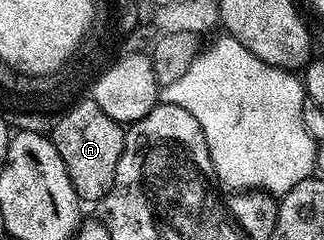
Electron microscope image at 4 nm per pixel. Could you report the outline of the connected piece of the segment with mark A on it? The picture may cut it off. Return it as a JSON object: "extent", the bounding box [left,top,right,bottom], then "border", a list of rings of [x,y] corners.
{"extent":[49,102,124,204],"border":[[[96,102],[80,106],[71,115],[60,114],[54,120],[55,127],[49,130],[49,137],[65,164],[65,172],[69,172],[75,195],[83,204],[102,203],[105,195],[113,188],[113,180],[117,176],[117,160],[121,160],[123,151],[124,127],[105,116]]]}

